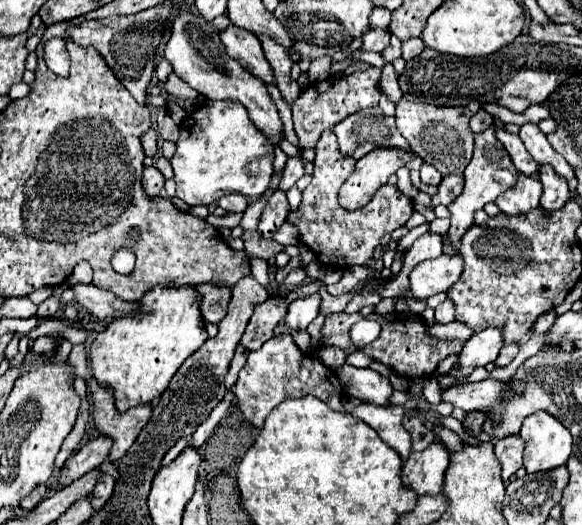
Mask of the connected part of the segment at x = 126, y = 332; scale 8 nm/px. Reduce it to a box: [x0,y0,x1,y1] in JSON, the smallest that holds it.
[90,287,208,411]

